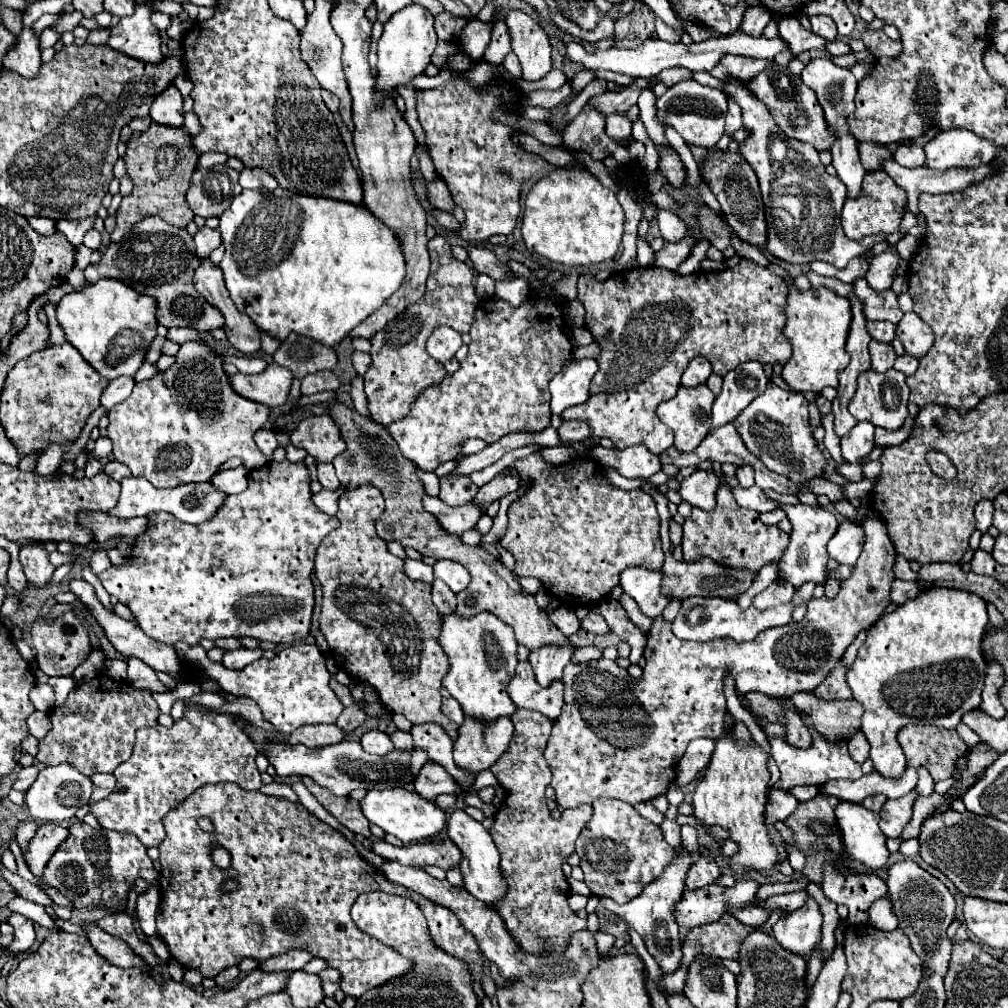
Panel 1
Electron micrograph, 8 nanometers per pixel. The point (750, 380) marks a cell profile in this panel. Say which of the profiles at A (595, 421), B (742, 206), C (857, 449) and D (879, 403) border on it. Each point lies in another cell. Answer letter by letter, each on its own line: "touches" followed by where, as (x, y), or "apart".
A: touches (741, 363)
B: apart
C: apart
D: apart

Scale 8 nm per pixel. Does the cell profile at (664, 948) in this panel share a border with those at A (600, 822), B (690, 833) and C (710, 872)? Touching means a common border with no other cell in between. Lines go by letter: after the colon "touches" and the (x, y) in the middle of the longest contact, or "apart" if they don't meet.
A: touches (640, 892)
B: touches (690, 851)
C: touches (687, 875)

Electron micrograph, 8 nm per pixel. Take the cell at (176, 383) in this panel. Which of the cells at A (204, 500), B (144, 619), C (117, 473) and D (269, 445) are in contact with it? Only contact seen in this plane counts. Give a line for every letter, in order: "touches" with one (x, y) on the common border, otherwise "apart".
A: touches (168, 487)
B: touches (260, 467)
C: touches (125, 466)
D: touches (257, 445)

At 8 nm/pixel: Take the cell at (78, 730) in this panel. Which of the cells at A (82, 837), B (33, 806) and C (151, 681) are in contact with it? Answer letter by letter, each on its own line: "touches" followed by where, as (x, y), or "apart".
A: apart
B: touches (69, 764)
C: touches (138, 687)

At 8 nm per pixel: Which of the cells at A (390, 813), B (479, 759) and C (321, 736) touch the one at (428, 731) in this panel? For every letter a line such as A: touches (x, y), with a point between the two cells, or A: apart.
A: apart
B: touches (455, 761)
C: apart

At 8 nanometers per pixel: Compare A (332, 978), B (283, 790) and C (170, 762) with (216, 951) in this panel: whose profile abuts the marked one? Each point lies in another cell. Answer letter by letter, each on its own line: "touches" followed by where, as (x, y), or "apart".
A: touches (339, 972)
B: touches (278, 797)
C: touches (196, 790)

